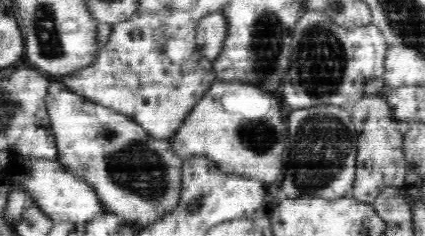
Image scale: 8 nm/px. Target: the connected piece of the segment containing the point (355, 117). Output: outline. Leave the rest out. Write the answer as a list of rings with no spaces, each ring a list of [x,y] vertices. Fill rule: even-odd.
[[[380,92],[362,97],[354,103],[350,113],[357,132],[357,167],[350,196],[373,205],[384,188],[390,188],[391,185],[405,187],[407,161],[403,156],[404,133],[398,121],[394,120],[386,97]]]

